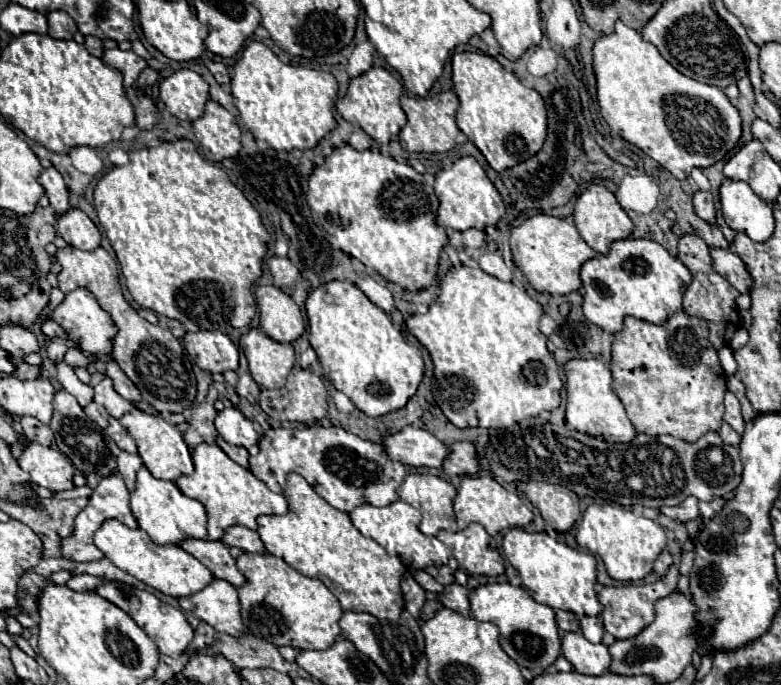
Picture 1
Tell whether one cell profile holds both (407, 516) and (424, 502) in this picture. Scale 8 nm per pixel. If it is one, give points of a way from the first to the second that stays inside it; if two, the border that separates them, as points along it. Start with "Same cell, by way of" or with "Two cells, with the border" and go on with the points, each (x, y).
Two cells, with the border (400, 499), (421, 512), (422, 520), (419, 524), (419, 530), (427, 536), (436, 536)

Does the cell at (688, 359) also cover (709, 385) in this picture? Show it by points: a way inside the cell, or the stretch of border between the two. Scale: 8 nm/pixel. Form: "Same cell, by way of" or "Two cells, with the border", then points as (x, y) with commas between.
Same cell, by way of (703, 370)

